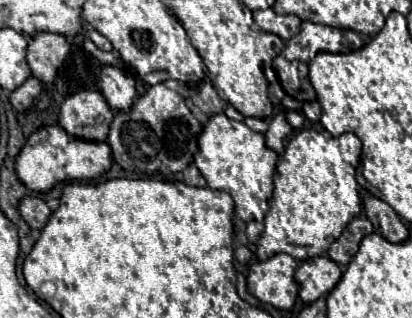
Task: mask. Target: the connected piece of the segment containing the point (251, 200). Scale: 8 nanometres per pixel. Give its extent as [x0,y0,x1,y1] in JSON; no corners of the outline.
[194,114,278,222]

